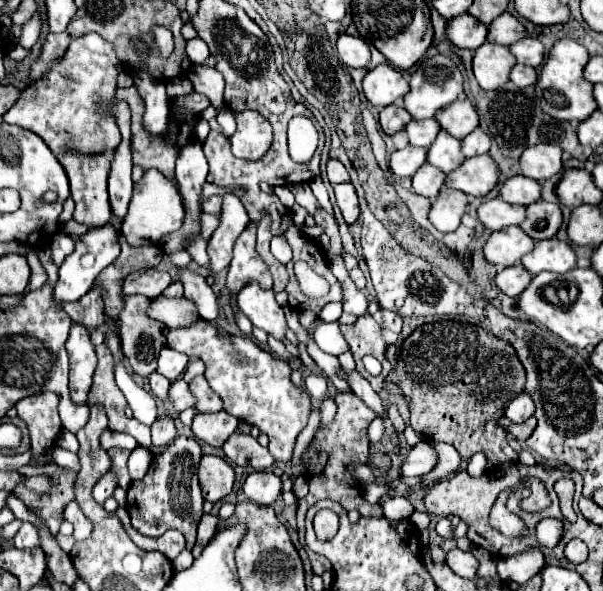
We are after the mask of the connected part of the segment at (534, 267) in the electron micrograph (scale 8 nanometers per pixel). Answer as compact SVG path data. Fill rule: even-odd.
M554 237L554 239L538 241L536 247L528 255L524 255L524 259L520 259L520 265L524 265L524 269L530 275L536 275L540 271L564 273L574 269L576 255L568 241L558 241Z

